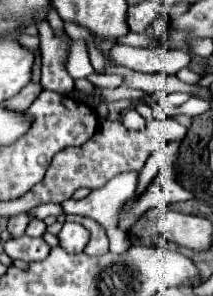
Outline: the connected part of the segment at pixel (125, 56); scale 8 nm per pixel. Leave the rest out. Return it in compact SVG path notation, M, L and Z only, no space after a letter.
M119 45L113 49L111 57L107 57L107 59L117 65L125 65L133 71L141 71L141 73L175 75L181 67L187 67L189 53L167 49L167 47Z

